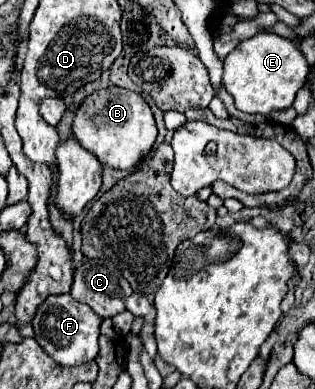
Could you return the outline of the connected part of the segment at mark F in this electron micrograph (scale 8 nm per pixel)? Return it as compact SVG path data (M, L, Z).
M71 294L61 296L49 296L39 308L33 318L33 330L35 340L41 344L41 348L61 366L79 366L85 362L95 360L99 352L99 324L101 318L87 306L71 298Z

